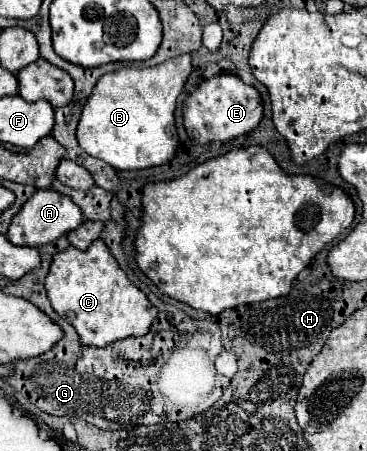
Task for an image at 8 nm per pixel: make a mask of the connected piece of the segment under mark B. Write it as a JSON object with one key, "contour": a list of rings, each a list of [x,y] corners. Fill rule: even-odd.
{"contour":[[[180,55],[176,59],[168,59],[156,67],[148,69],[134,69],[122,67],[114,73],[106,73],[96,83],[94,93],[88,97],[80,123],[78,123],[78,143],[80,147],[104,163],[112,165],[118,171],[138,171],[146,167],[164,165],[170,161],[178,151],[178,131],[176,131],[176,99],[184,89],[188,75],[192,73],[192,55]]]}

